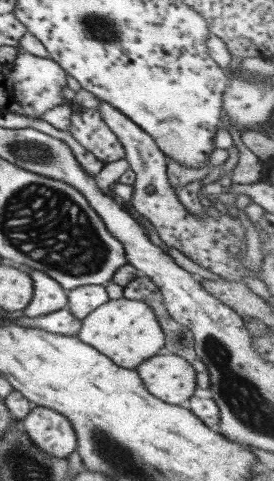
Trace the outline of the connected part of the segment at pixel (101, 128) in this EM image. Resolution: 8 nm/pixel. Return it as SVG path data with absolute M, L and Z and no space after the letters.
M97 109L73 110L71 126L67 130L75 140L104 163L125 158L124 146L107 126Z

